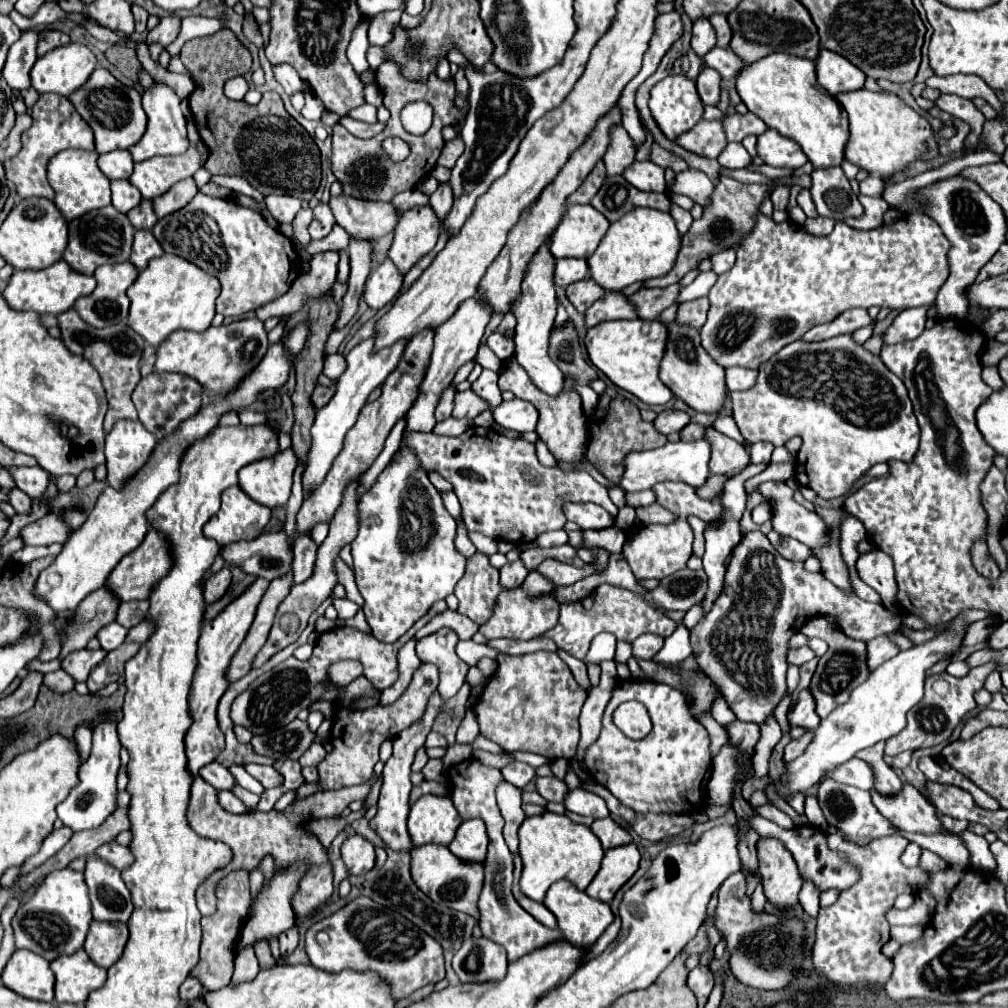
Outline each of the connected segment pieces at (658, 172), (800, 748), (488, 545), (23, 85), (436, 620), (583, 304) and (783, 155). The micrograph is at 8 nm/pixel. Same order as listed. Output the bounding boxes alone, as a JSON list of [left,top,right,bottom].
[[622,162,666,192],[784,732,814,762],[468,532,498,556],[2,30,38,90],[414,610,478,640],[566,278,604,312],[756,128,808,170]]

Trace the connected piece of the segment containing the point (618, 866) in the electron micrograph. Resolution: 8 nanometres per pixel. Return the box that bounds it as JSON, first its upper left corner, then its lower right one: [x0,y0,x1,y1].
[586,844,640,902]

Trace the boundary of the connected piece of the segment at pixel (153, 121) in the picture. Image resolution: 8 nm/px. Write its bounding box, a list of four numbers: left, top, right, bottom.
[130,82,188,162]

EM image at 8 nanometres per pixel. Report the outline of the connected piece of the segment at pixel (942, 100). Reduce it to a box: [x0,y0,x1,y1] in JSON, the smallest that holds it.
[934,94,986,148]

